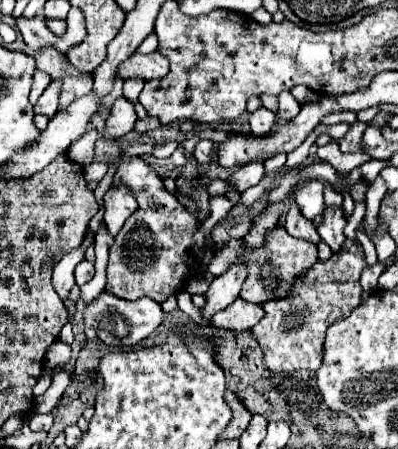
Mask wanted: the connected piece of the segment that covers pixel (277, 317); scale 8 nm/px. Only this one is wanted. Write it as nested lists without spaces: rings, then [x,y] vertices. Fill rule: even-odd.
[[[350,240],[344,242],[342,250],[332,254],[326,262],[316,262],[292,288],[292,292],[282,300],[264,302],[264,318],[250,328],[252,336],[258,340],[264,366],[270,372],[294,372],[294,370],[318,370],[322,364],[322,348],[326,330],[336,320],[350,316],[350,312],[362,302],[360,272],[366,268],[364,250],[360,244]]]

